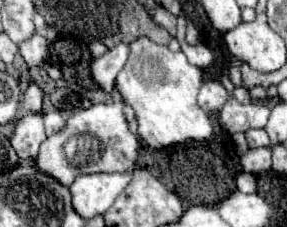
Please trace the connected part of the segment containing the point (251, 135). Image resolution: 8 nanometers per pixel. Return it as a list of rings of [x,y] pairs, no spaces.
[[[251,128],[245,132],[245,138],[249,142],[249,148],[268,147],[271,146],[271,140],[267,136],[265,130],[261,128]]]

